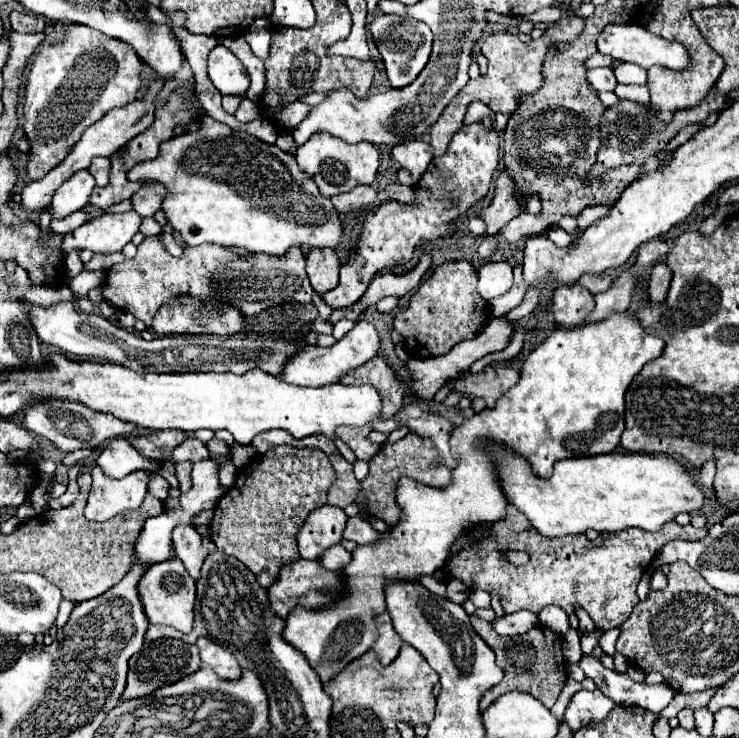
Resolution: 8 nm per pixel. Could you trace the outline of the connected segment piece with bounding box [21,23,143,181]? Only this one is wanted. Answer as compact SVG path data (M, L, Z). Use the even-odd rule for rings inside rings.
M77 23L65 25L63 35L61 41L49 43L41 49L25 83L21 127L31 143L27 155L27 175L31 181L39 181L55 169L81 139L83 131L109 109L135 101L141 87L143 63L131 45Z

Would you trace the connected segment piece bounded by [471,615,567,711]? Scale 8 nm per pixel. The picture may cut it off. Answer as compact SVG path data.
M471 615L471 625L477 631L477 635L495 651L497 665L505 671L503 681L483 695L481 711L485 711L489 705L493 705L493 701L497 701L507 691L531 693L535 699L543 701L545 707L553 707L553 703L557 701L557 697L559 697L559 693L561 693L561 689L567 681L565 661L563 661L565 657L561 653L561 635L557 635L555 631L539 625L539 627L529 629L523 635L503 637L493 629L493 625L489 621L479 619L477 615Z

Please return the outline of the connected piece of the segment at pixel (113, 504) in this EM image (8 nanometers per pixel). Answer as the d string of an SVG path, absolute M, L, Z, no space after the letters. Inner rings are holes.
M98 465L92 469L91 475L92 488L85 507L85 517L96 522L107 521L127 509L137 509L145 497L151 477L147 471L138 470L123 479L107 479Z

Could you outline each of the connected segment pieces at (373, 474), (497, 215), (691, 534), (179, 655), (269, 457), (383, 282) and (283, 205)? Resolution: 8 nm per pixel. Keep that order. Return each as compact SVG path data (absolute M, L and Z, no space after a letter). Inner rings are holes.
M415 433L405 435L401 441L397 441L393 445L381 447L381 451L369 461L369 475L363 479L363 491L365 491L369 513L377 519L383 519L387 525L397 525L397 521L401 517L401 507L395 503L395 491L397 491L397 483L403 477L415 479L429 487L449 485L451 471L443 465L435 465L435 457L437 457L437 451L435 451L433 443L427 439L421 439Z
M505 173L497 177L497 187L491 203L479 211L479 217L485 221L485 237L495 235L503 225L507 225L519 213L519 197Z
M507 505L505 519L493 525L493 537L481 541L475 547L459 551L447 563L445 573L453 573L453 577L461 579L469 589L481 589L487 593L497 591L507 615L521 609L539 613L545 605L559 605L571 613L575 605L581 605L591 615L595 625L607 631L619 627L631 615L639 601L635 595L637 583L665 543L673 539L697 541L705 535L707 529L695 529L693 525L681 527L675 521L669 521L657 533L625 529L617 533L601 533L595 541L589 541L585 535L565 535L551 539L537 533L515 505ZM503 547L527 551L531 561L527 565L515 567L501 557Z
M157 639L157 641L145 641L141 651L135 653L129 659L129 675L127 675L127 687L121 695L121 701L129 701L129 699L139 699L139 697L147 697L153 691L171 685L191 673L195 673L201 667L201 659L199 659L199 649L197 645L189 645L185 641L177 641L177 639Z
M279 445L241 467L235 485L221 497L211 521L211 539L225 553L237 557L257 577L261 587L271 587L279 569L299 559L297 533L305 517L327 503L327 489L335 471L319 449ZM291 451L291 457L287 457Z
M421 253L419 257L419 263L415 265L415 269L411 269L409 273L403 273L403 275L395 275L395 273L379 273L379 277L375 277L365 295L351 307L345 307L345 309L335 309L329 317L331 323L337 323L339 319L357 319L367 307L371 305L377 305L379 299L383 297L389 297L389 295L407 295L409 291L413 291L421 277L425 275L425 271L431 267L431 255L429 253Z
M205 117L203 119L203 127L195 133L185 133L185 135L179 135L179 137L173 137L169 141L165 141L161 145L161 151L159 151L159 157L153 159L153 161L145 161L145 163L139 163L135 165L129 175L127 175L131 181L141 181L141 183L147 183L147 181L159 181L167 187L167 197L163 199L163 211L165 211L165 217L167 221L173 225L175 231L181 231L185 243L189 245L201 245L201 243L217 243L217 245L225 245L225 247L243 247L251 253L267 253L267 255L275 255L275 257L281 257L285 251L289 251L291 247L331 247L331 249L339 249L341 245L341 237L343 237L343 223L341 223L341 217L337 213L337 209L333 207L331 199L327 197L321 197L315 181L311 177L307 177L307 173L303 173L295 161L295 157L291 153L285 153L281 151L277 145L267 145L263 141L259 141L257 137L249 135L247 131L235 131L223 123L217 123L215 119L211 117Z

